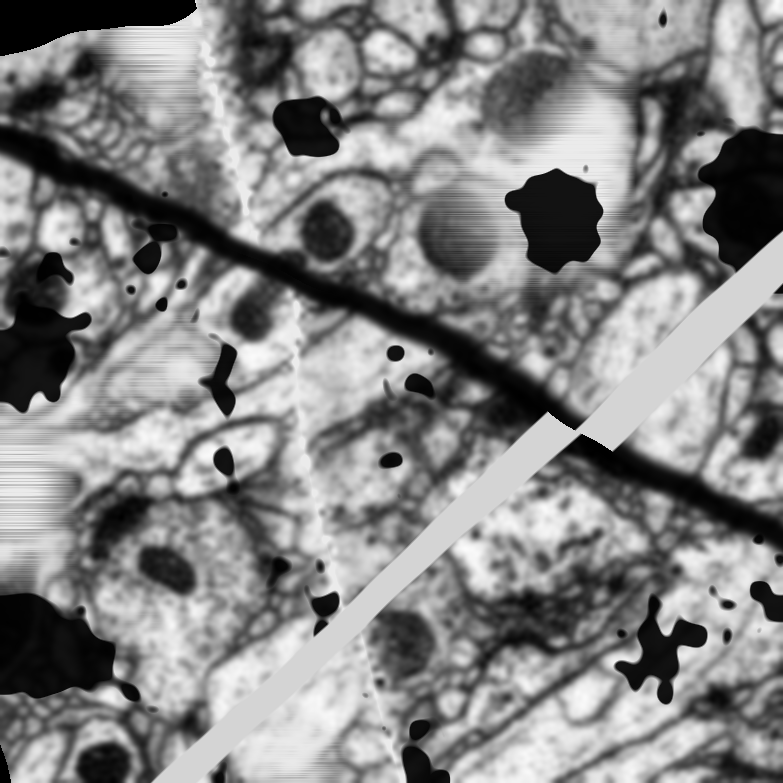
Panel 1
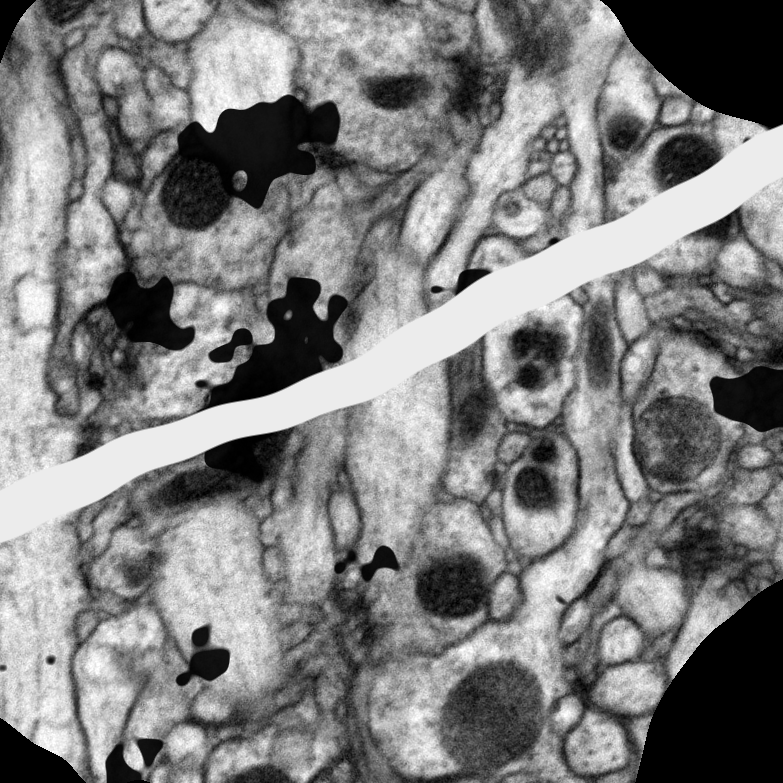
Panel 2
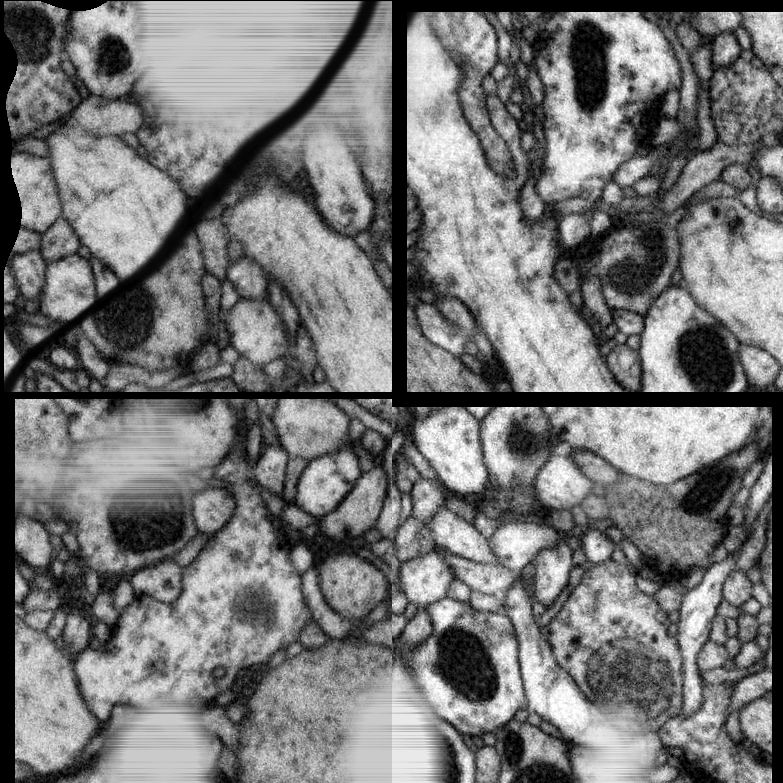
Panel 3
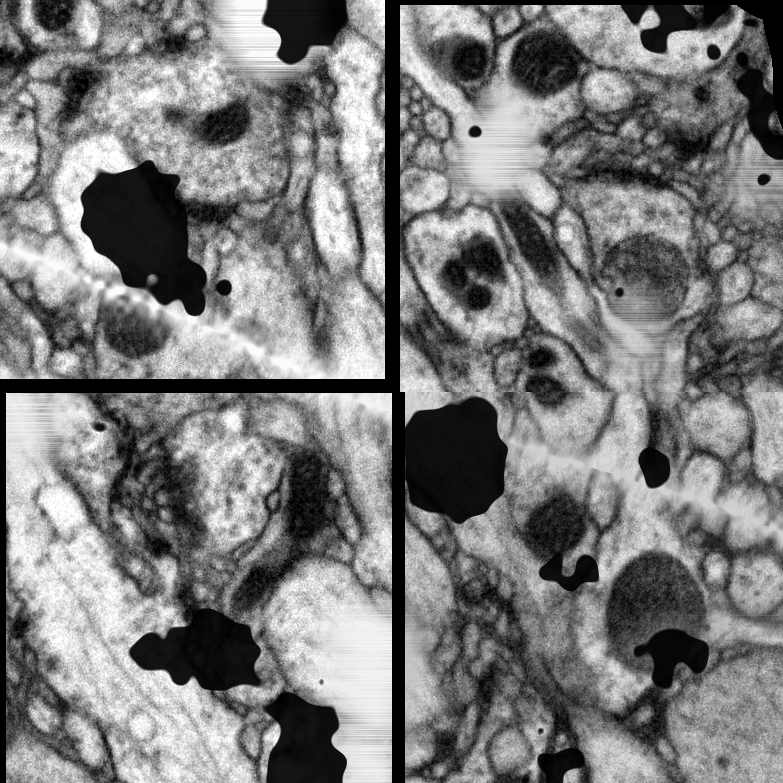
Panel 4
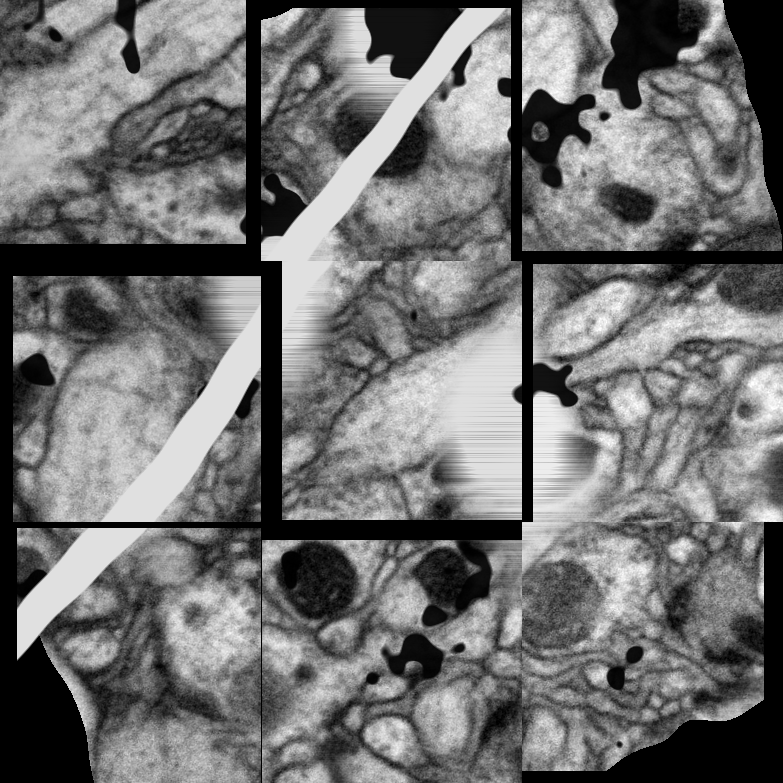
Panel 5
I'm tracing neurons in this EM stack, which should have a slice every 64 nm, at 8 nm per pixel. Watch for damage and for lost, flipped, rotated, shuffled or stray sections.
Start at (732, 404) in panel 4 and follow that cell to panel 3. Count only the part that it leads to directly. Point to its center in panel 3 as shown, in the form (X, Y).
(308, 424)

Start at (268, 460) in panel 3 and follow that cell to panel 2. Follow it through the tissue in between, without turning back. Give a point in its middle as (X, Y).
(578, 618)

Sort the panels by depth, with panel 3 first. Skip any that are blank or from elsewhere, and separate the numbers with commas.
3, 5, 1, 2, 4

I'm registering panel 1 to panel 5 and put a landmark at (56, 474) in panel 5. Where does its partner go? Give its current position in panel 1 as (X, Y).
(719, 355)

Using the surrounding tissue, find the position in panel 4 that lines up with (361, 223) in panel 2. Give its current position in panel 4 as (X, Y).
(277, 257)

